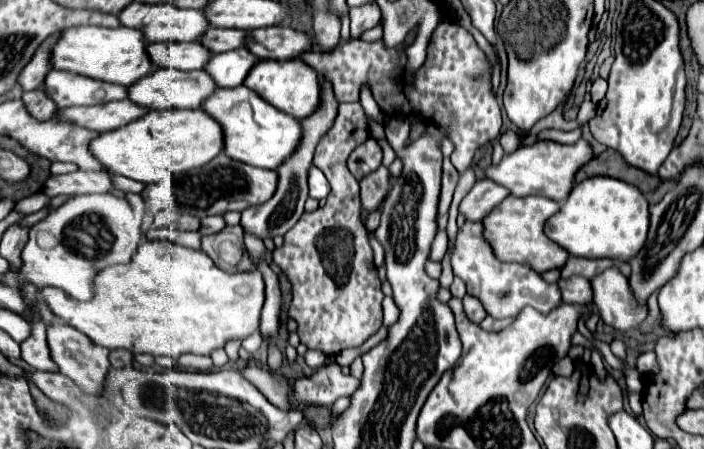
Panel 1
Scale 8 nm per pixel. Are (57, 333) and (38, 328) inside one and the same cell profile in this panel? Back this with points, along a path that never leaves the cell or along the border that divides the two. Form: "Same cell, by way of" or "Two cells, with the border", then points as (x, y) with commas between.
Two cells, with the border (47, 325), (46, 334), (48, 348), (50, 351), (50, 358), (58, 365), (58, 371)

